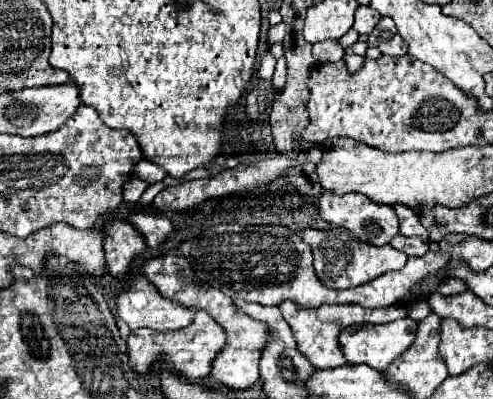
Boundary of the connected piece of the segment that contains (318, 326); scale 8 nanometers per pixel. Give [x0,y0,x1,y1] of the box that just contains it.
[279,299,408,369]

